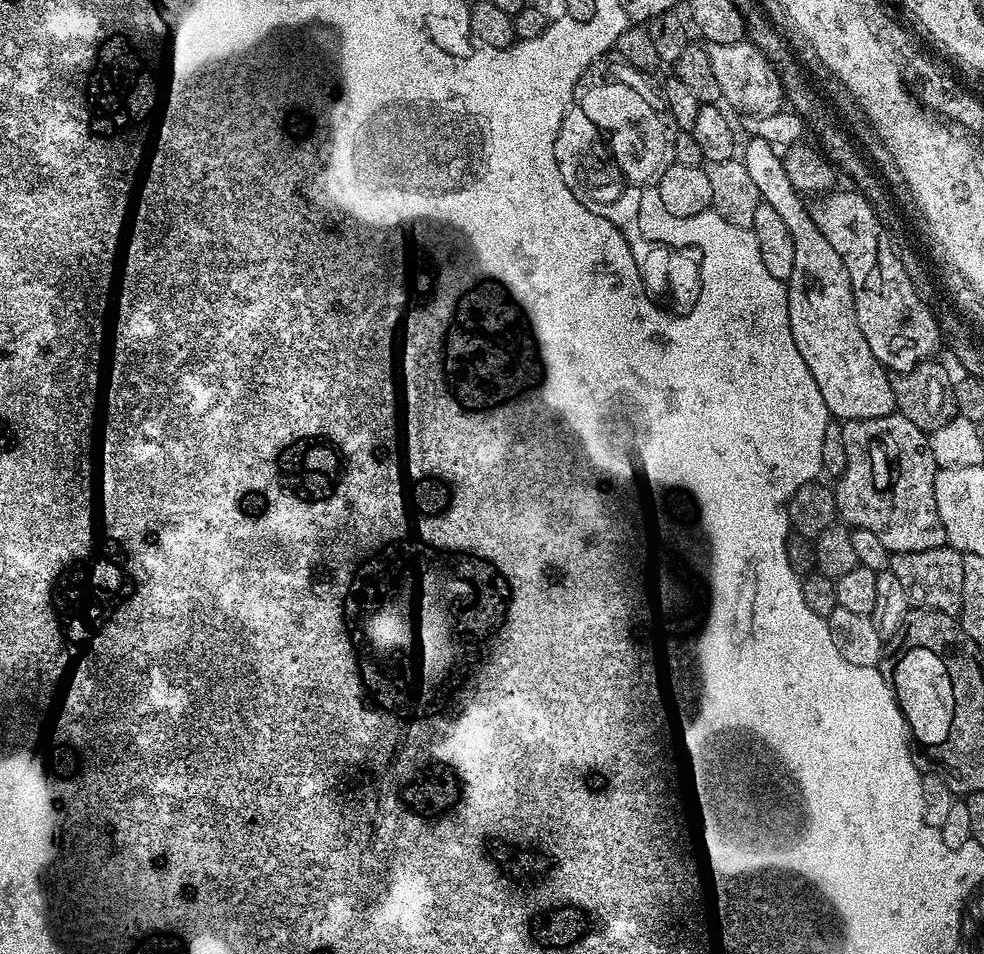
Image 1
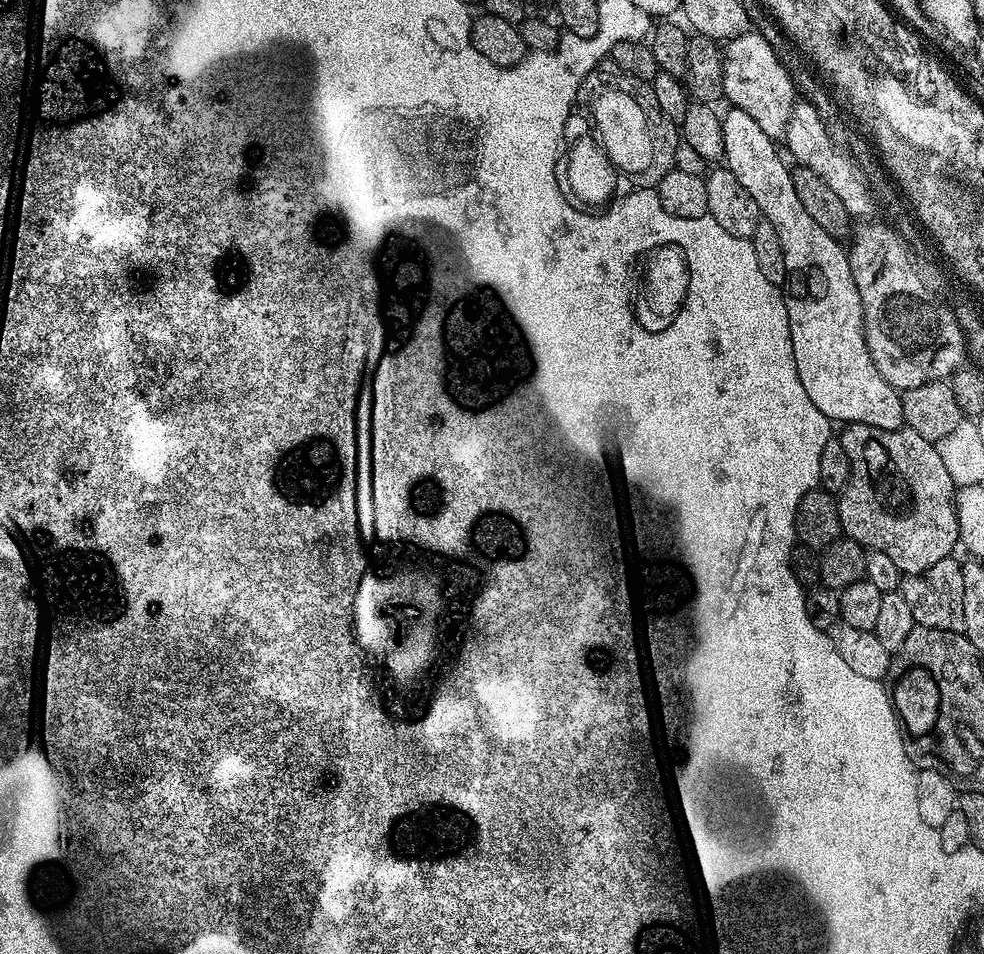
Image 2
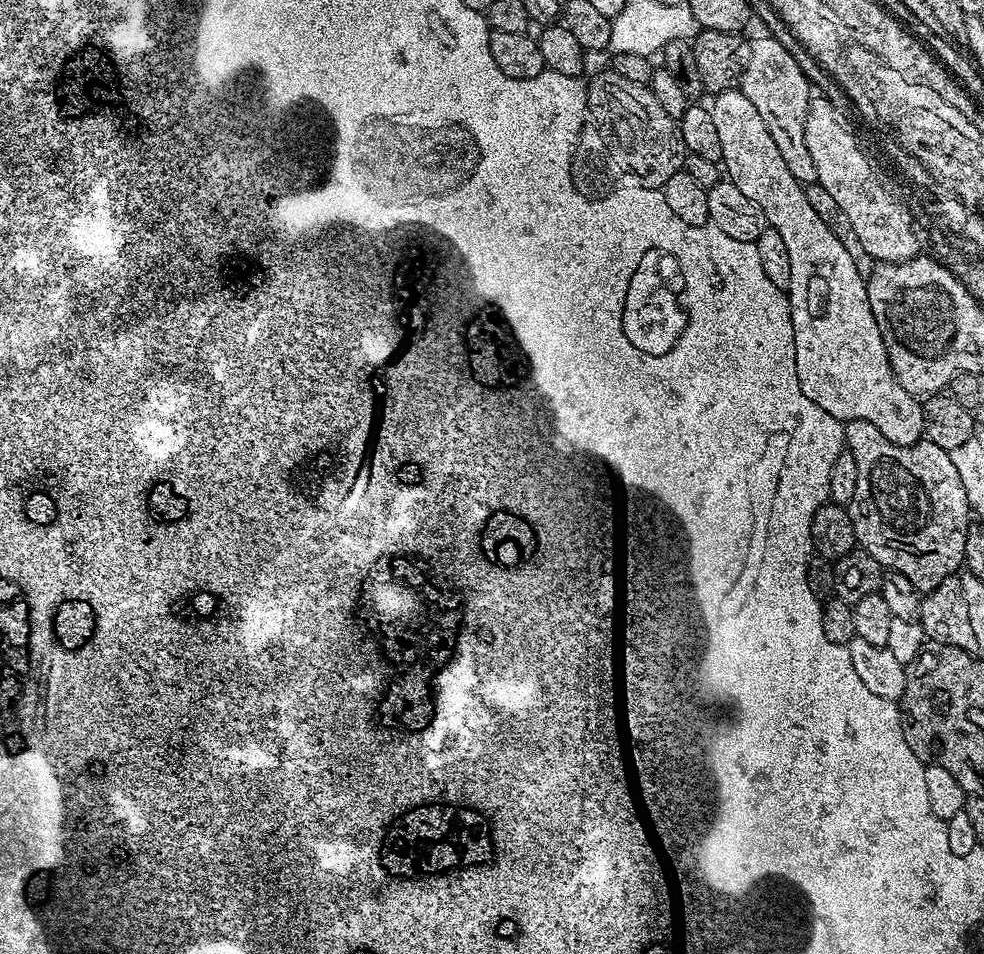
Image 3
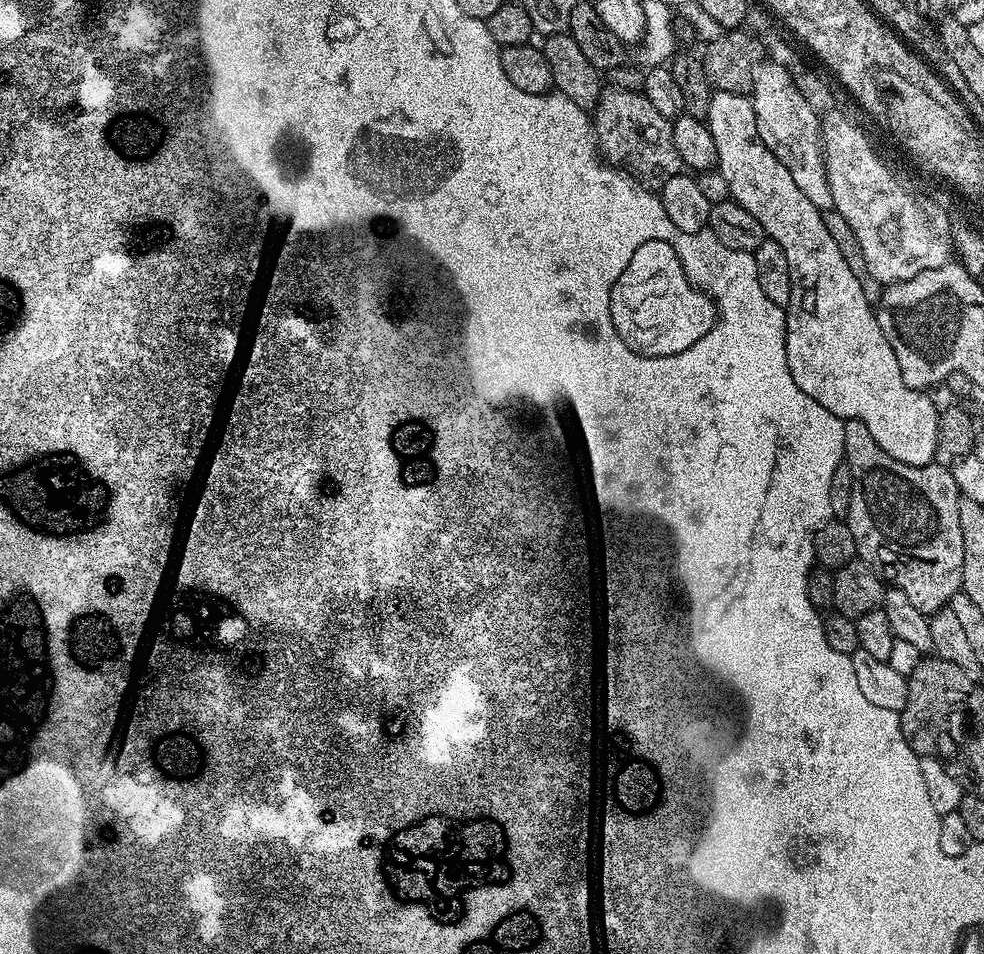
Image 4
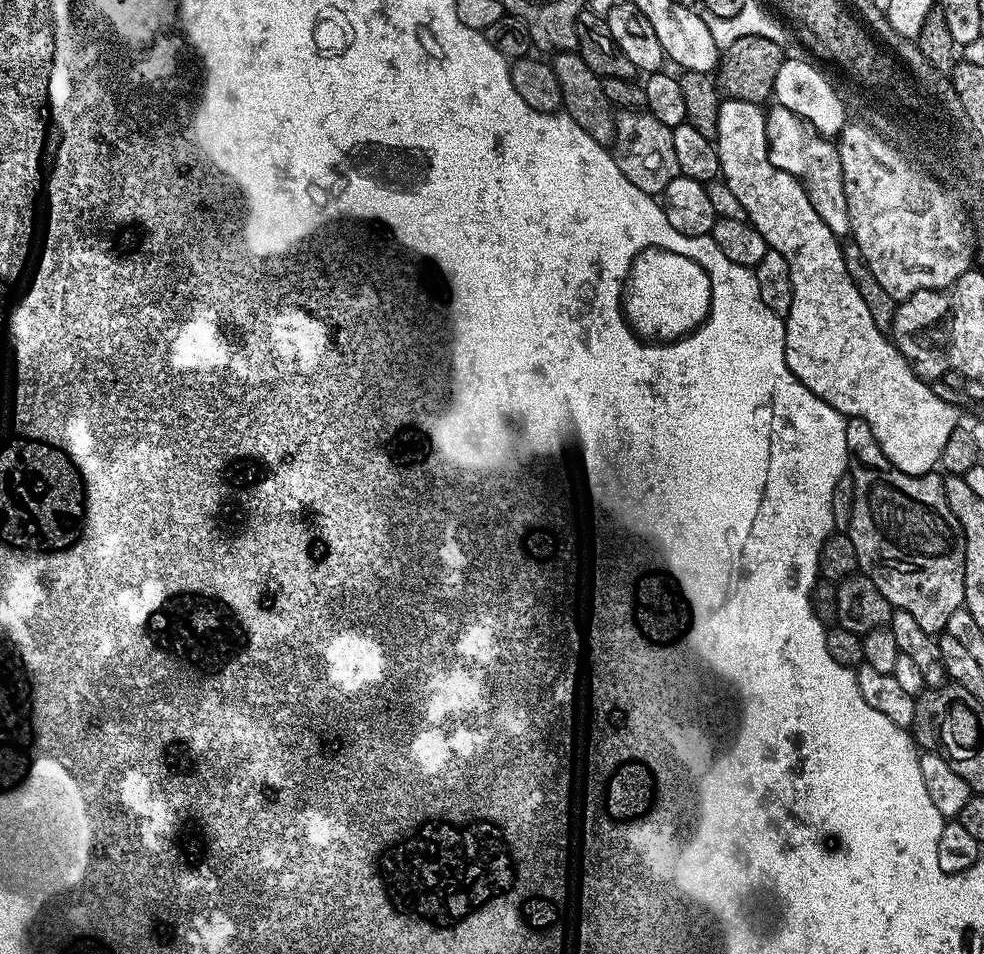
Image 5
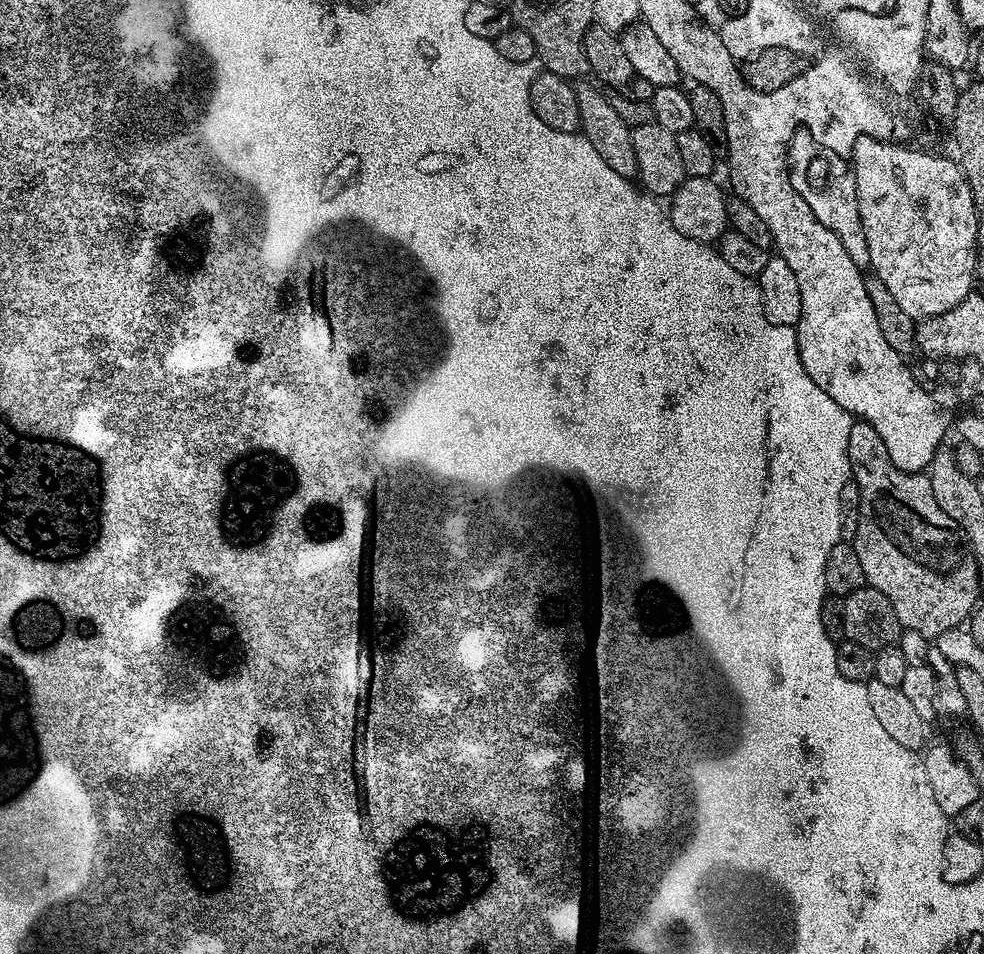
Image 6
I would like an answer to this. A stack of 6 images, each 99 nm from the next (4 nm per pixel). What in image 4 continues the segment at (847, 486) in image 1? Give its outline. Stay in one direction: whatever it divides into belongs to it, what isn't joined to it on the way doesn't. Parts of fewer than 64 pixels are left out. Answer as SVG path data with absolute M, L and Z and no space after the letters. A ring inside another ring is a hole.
M845 420L843 425L844 460L852 469L854 478L846 523L850 534L854 534L857 557L874 569L881 580L902 590L920 612L931 614L939 608L949 607L964 582L962 526L958 522L958 506L962 497L956 479L952 477L951 467L935 462L926 466L898 462L898 458L886 454L886 450L874 442L870 430L860 420Z

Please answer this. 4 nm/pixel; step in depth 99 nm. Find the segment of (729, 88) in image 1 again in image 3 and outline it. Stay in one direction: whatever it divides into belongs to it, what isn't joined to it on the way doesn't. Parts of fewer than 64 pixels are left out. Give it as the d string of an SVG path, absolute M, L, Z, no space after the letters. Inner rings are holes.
M759 34L746 44L746 59L742 64L740 73L739 91L750 98L754 110L762 122L766 122L766 130L770 130L770 138L774 138L774 146L782 150L782 159L790 174L799 184L809 185L816 183L816 167L814 160L810 158L810 152L806 150L804 141L804 127L806 126L806 114L808 113L808 101L812 99L814 92L810 87L806 74L790 58L790 50L782 46L773 36Z

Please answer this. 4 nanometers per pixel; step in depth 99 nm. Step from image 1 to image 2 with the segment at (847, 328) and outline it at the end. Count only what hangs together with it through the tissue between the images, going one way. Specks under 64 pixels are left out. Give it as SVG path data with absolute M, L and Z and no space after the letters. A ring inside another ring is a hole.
M729 107L727 111L728 113L725 111L722 116L724 122L724 160L726 161L726 166L734 174L734 178L738 178L738 182L742 182L742 187L746 190L746 194L750 194L750 198L754 198L754 202L758 202L758 210L761 217L768 220L770 226L774 226L774 230L778 230L778 239L782 242L782 250L786 254L786 270L788 271L786 296L788 302L788 321L790 322L790 342L794 350L794 362L796 363L797 370L800 372L800 381L806 390L806 394L810 394L810 402L812 405L818 406L818 410L822 410L823 416L827 416L829 421L832 422L844 420L843 423L845 425L865 424L866 426L878 426L878 430L894 430L895 428L905 427L902 402L900 401L901 393L897 389L892 388L890 382L886 382L886 378L882 378L882 374L878 374L878 366L874 366L874 358L870 358L870 350L866 346L862 302L858 294L858 286L854 286L854 274L848 261L848 253L845 245L830 234L826 234L826 230L822 230L822 226L818 226L818 222L814 222L814 218L810 218L810 214L802 206L802 201L798 199L798 194L794 190L794 182L792 181L792 173L789 165L784 165L785 157L782 155L782 152L782 157L780 157L780 152L776 149L779 148L777 141L771 140L763 132L762 126L758 126L758 122L754 122L754 118L750 118L750 114L746 114L742 110L733 107Z

